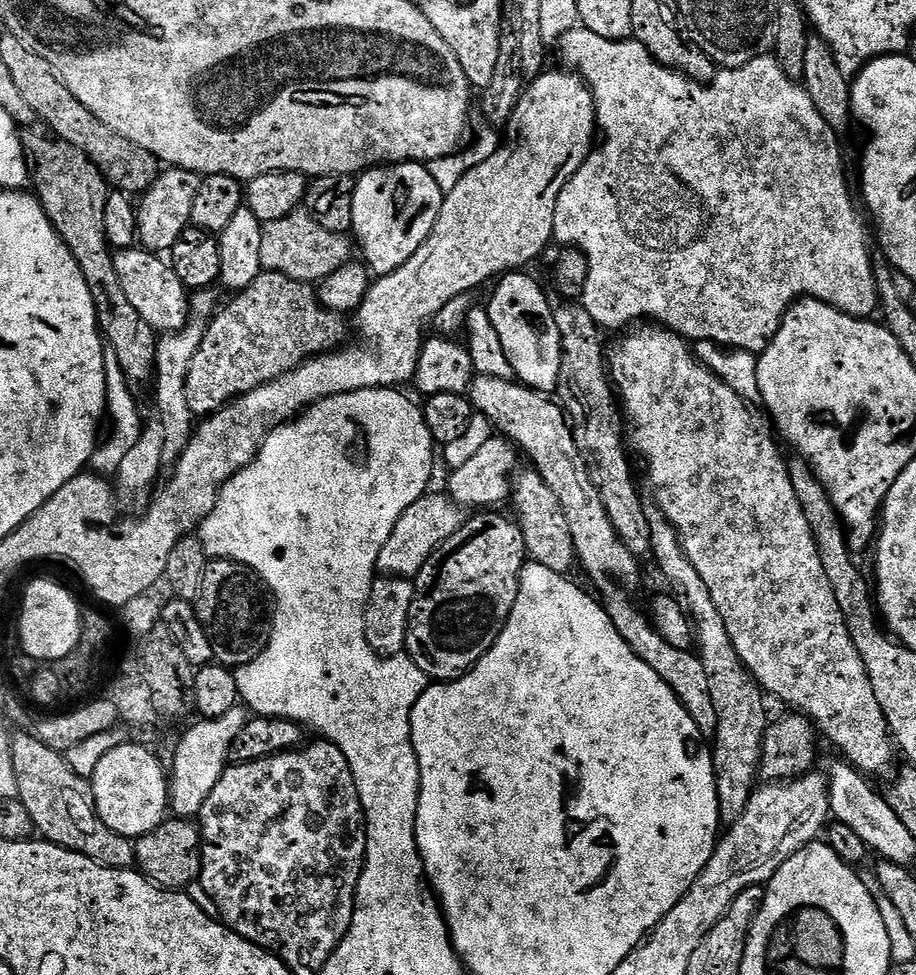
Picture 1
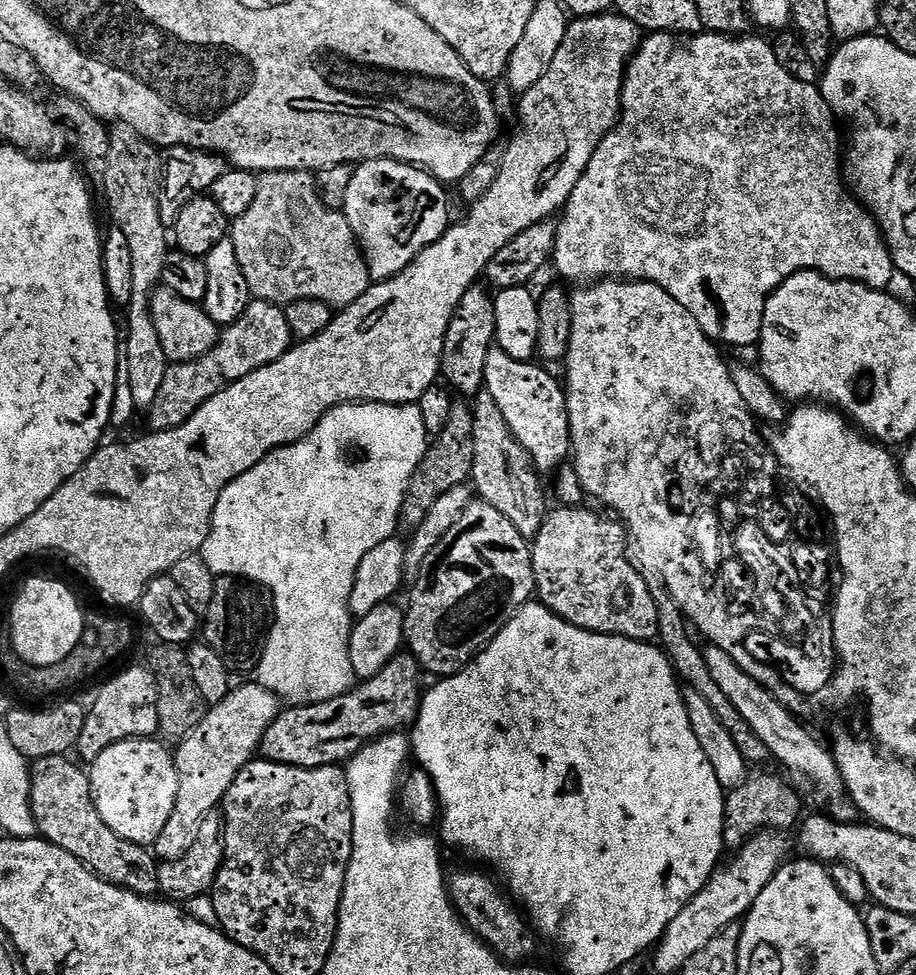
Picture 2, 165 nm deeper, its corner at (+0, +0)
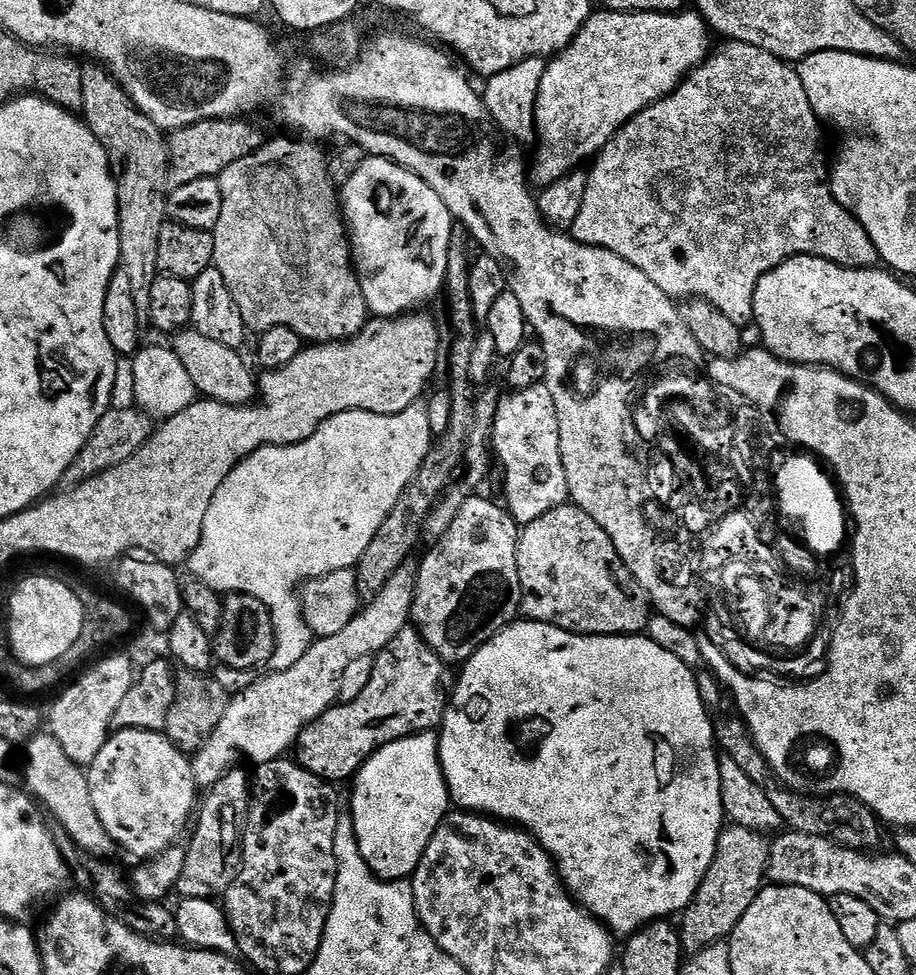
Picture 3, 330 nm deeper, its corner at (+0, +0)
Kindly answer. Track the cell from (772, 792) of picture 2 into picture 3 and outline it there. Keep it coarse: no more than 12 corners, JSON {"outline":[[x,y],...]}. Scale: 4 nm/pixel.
{"outline":[[720,829],[678,920],[695,954],[727,941],[765,887],[765,833]]}

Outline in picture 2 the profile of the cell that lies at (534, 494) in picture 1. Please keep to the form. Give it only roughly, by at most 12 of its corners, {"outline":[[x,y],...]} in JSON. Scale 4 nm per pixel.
{"outline":[[479,392],[470,484],[525,538],[544,488],[489,392]]}

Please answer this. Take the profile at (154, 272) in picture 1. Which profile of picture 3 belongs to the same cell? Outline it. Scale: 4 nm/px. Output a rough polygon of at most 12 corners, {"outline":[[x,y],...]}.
{"outline":[[189,326],[171,337],[197,393],[251,404],[258,380],[241,353]]}

